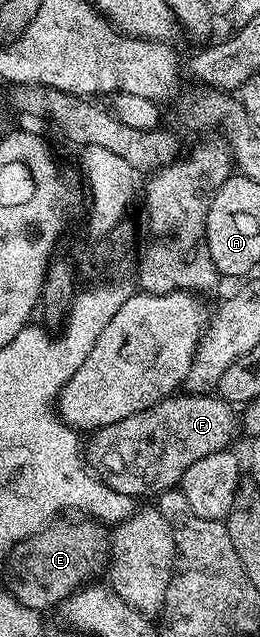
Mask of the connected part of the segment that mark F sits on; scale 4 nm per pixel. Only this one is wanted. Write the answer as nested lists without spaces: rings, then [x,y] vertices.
[[[181,392],[176,396],[162,398],[161,401],[156,402],[151,408],[147,408],[143,412],[135,412],[135,416],[127,416],[127,420],[119,420],[115,424],[107,424],[101,430],[92,431],[90,440],[88,439],[87,445],[84,447],[83,454],[87,459],[90,470],[94,471],[101,481],[112,488],[115,492],[125,494],[129,498],[137,500],[140,499],[140,494],[149,494],[152,490],[156,492],[164,492],[166,490],[174,489],[180,483],[183,472],[187,472],[187,468],[191,468],[191,464],[195,464],[195,460],[203,460],[203,456],[211,456],[220,450],[229,450],[232,447],[233,437],[236,436],[237,430],[239,434],[239,418],[233,415],[234,407],[228,402],[224,402],[219,397],[214,396],[212,393],[208,394],[194,394],[192,392]]]

